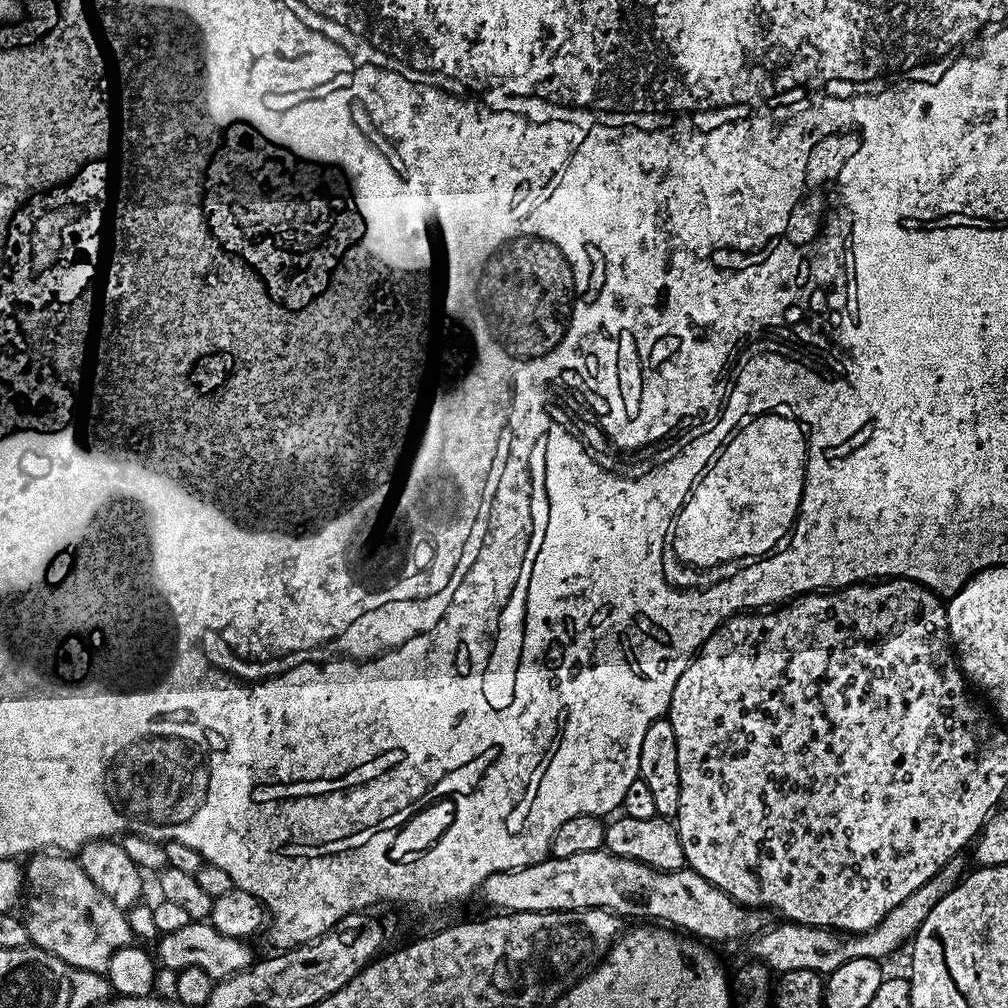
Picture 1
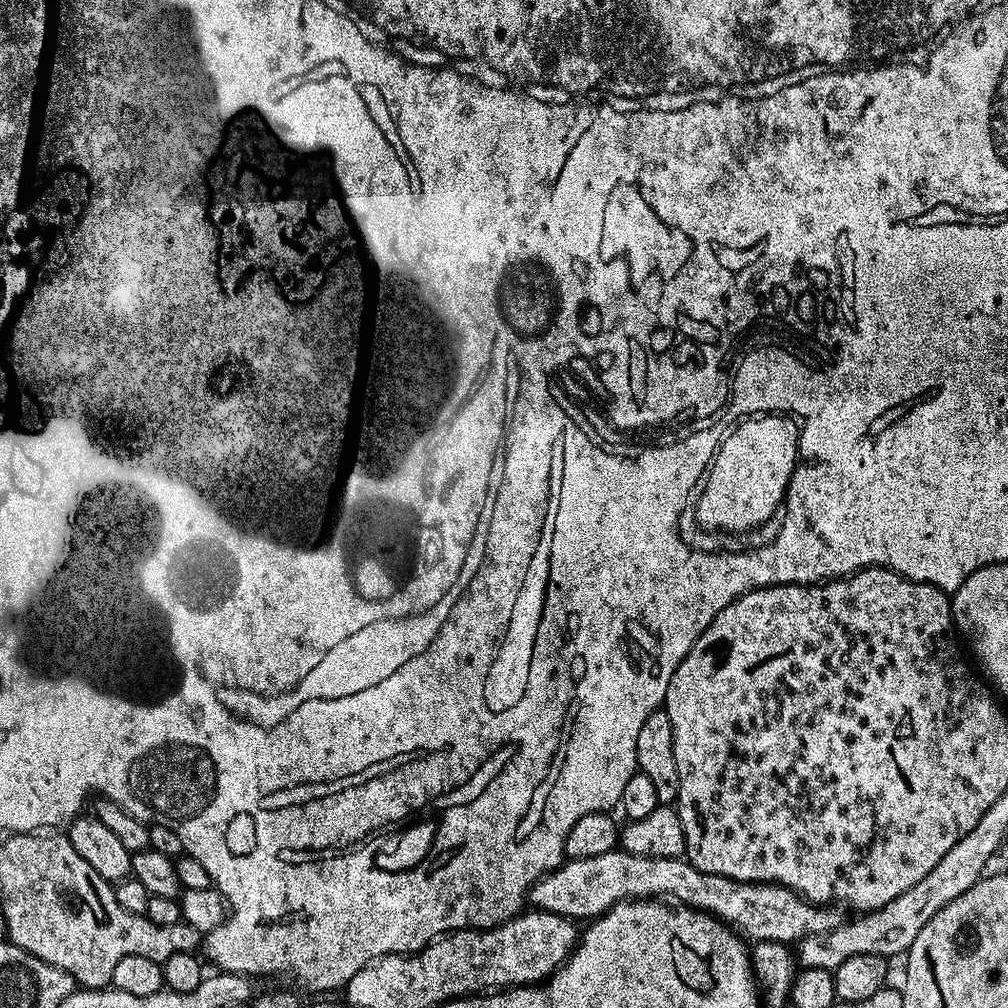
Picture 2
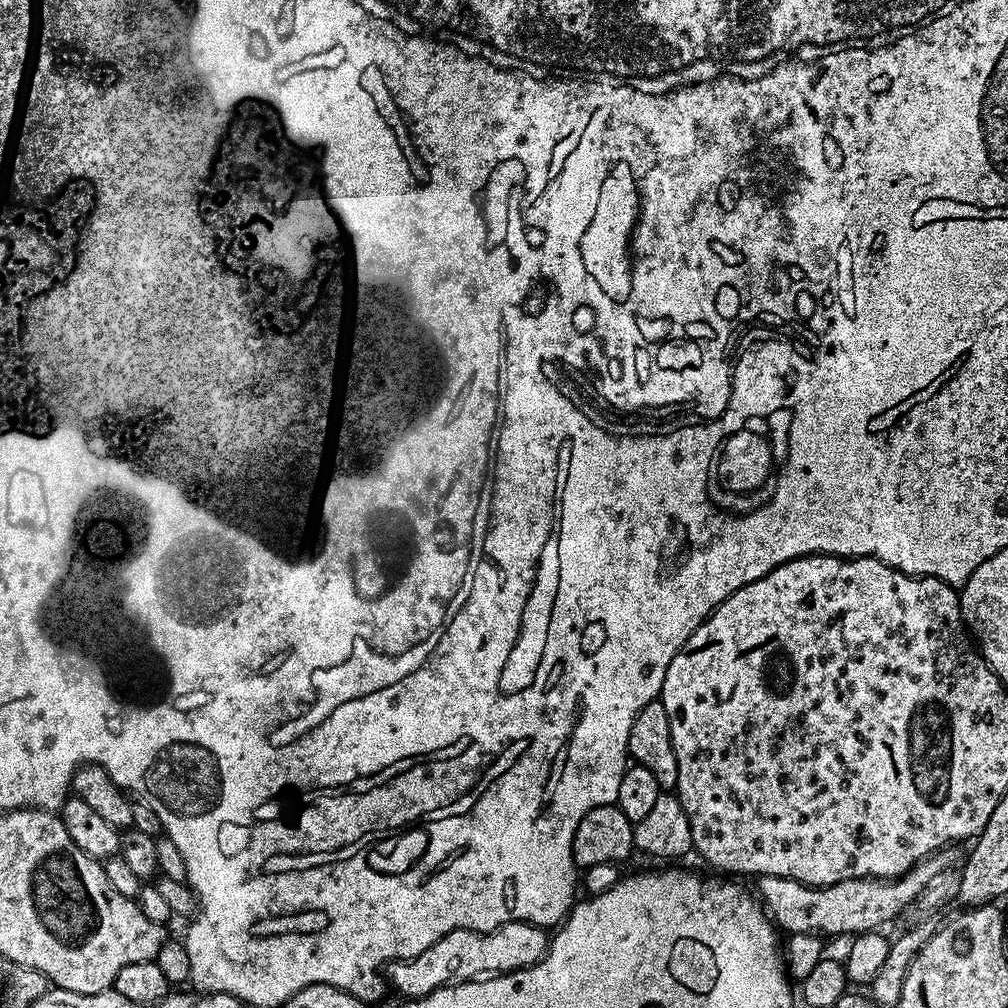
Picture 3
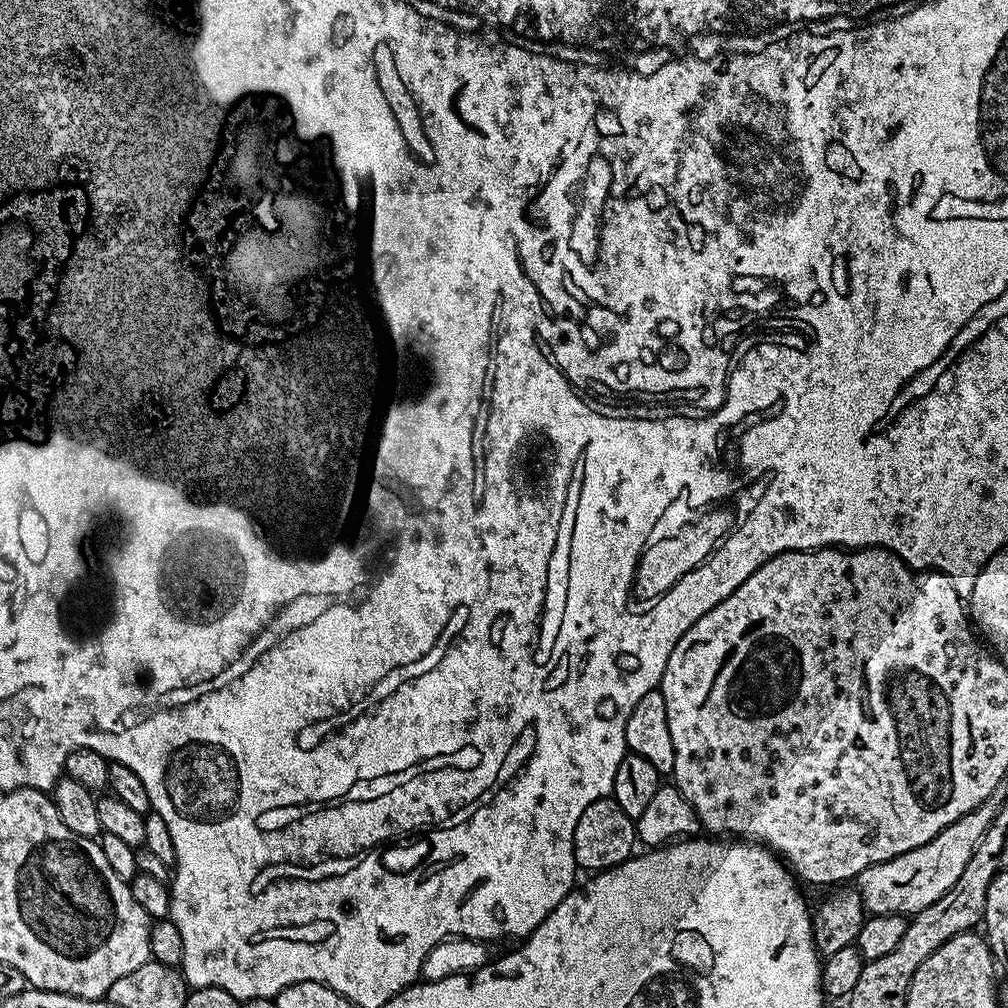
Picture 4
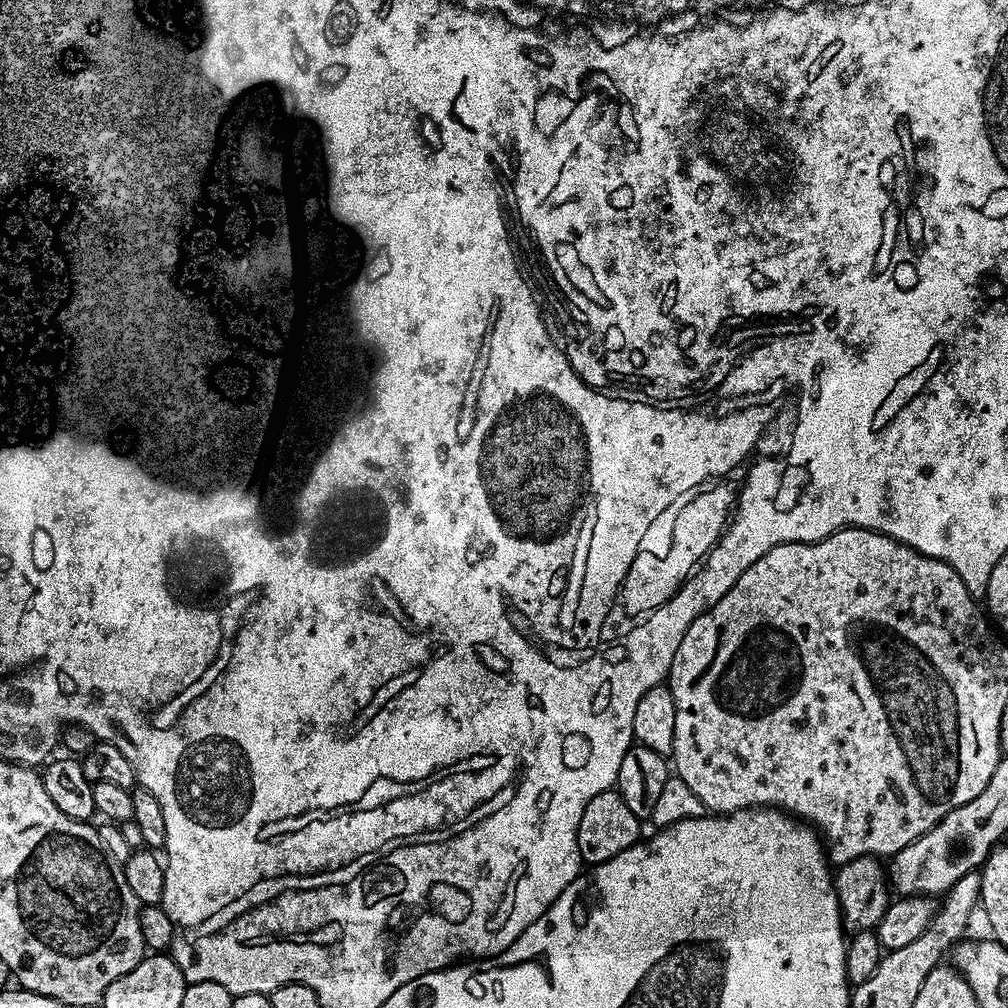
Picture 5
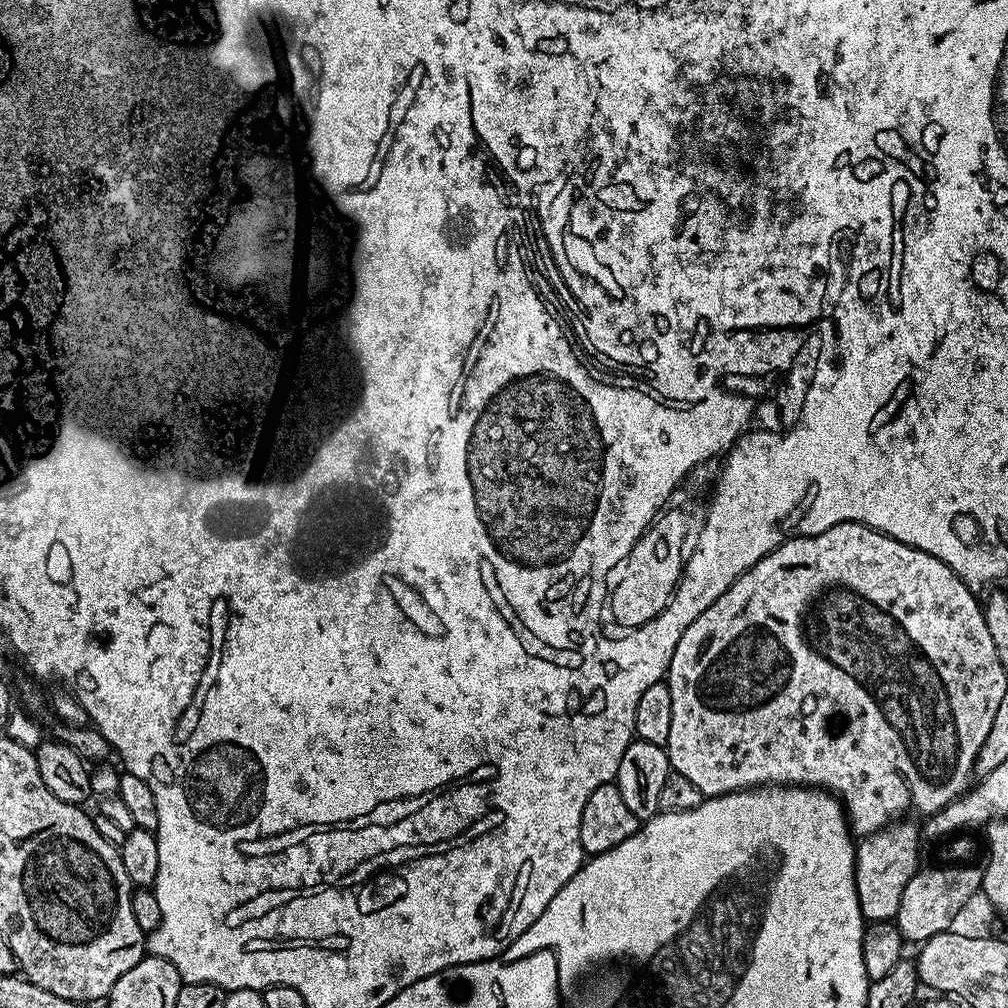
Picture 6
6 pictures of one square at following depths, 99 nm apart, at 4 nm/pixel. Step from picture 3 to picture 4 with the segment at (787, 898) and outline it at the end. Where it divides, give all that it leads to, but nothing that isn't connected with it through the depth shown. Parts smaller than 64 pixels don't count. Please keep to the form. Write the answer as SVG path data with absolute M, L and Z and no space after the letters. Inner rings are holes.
M997 790L973 812L958 818L958 822L946 826L946 830L930 838L926 846L918 846L886 862L866 866L866 870L862 870L862 874L858 874L854 881L855 891L860 893L865 913L873 916L911 918L916 913L926 910L926 906L934 906L934 902L938 902L938 898L942 898L942 894L946 894L946 890L950 890L950 886L958 882L962 870L966 870L966 862L970 862L974 850L982 842L1005 798L1005 793Z

